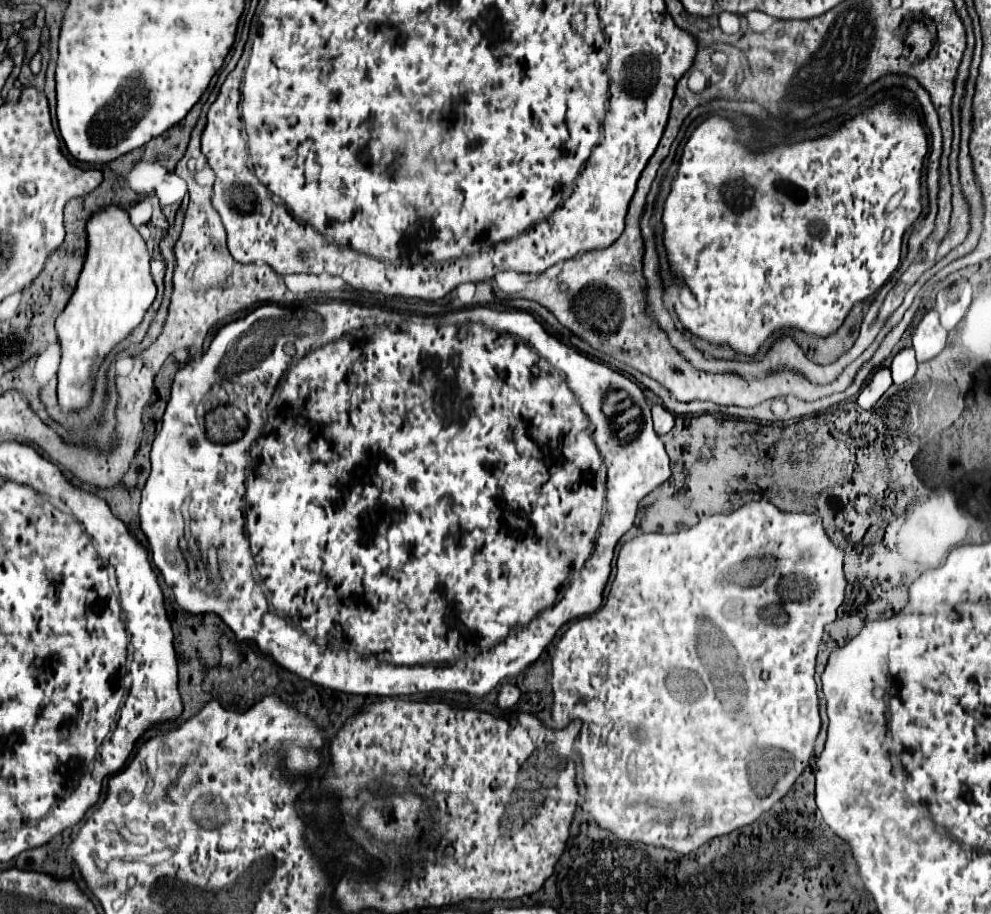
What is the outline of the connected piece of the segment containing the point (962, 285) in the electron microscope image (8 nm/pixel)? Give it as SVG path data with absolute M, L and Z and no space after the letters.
M957 279L951 287L937 293L935 311L941 317L941 325L951 331L967 313L971 305L971 283L967 279Z

